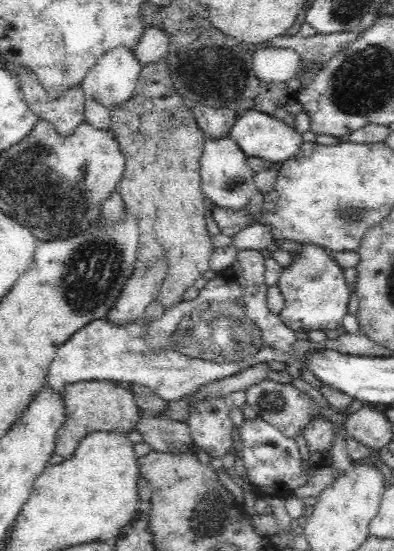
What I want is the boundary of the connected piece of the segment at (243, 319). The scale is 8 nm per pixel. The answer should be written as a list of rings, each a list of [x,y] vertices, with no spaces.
[[[241,249],[236,261],[228,268],[217,273],[217,277],[208,281],[200,294],[191,300],[183,300],[175,307],[169,307],[163,317],[151,327],[145,337],[139,323],[115,324],[105,319],[96,319],[86,323],[77,330],[57,350],[55,361],[50,363],[46,375],[47,386],[62,394],[70,383],[125,381],[149,387],[158,397],[165,401],[175,401],[193,393],[199,387],[225,379],[251,367],[259,362],[271,360],[285,361],[290,365],[293,377],[299,375],[299,359],[293,354],[296,337],[292,328],[283,323],[280,316],[269,310],[267,302],[267,286],[263,282],[264,258],[257,250]]]

